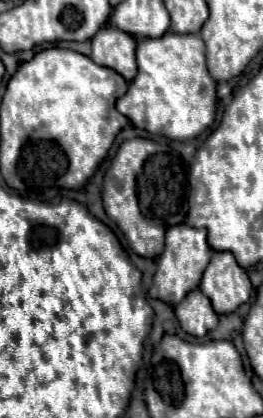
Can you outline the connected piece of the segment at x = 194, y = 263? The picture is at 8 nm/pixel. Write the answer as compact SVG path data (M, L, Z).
M179 223L171 229L167 229L165 237L165 251L156 259L155 277L153 277L153 287L149 295L153 299L161 299L169 305L177 305L189 291L199 287L199 281L203 277L203 271L211 259L211 247L207 243L207 231L205 229L195 229L185 223Z

